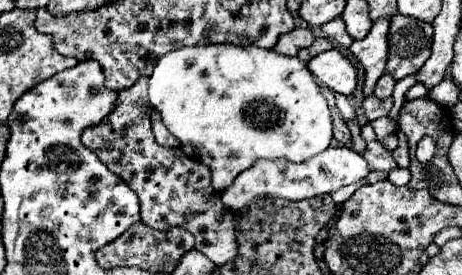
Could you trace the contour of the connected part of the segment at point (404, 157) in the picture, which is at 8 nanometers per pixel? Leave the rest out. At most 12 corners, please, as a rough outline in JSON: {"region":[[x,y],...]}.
{"region":[[396,126],[400,146],[392,152],[400,168],[408,168],[408,140]]}

